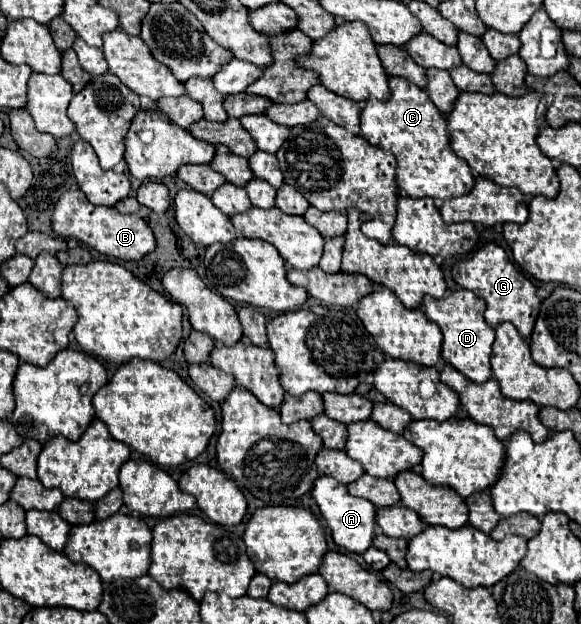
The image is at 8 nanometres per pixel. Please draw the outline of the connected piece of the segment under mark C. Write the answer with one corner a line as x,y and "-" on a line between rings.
388,78
390,98
364,100
360,112
360,130
366,140
372,140
374,146
382,146
396,158
396,182
398,188
412,198
454,198
468,194
474,184
470,166
450,150
446,136
446,118
430,102
428,94
406,82
406,78

